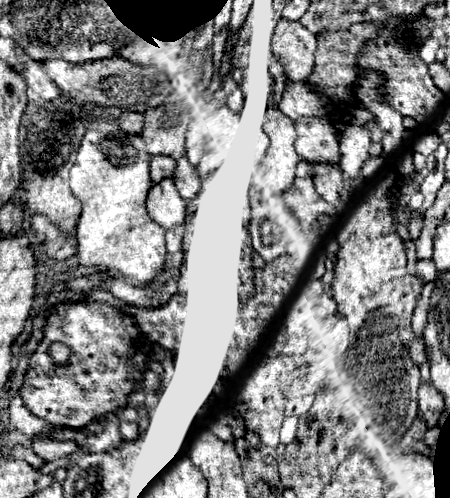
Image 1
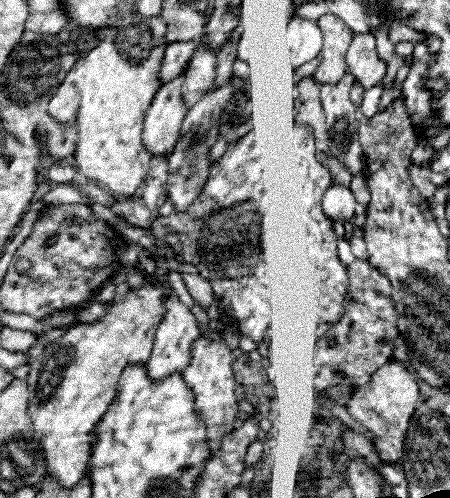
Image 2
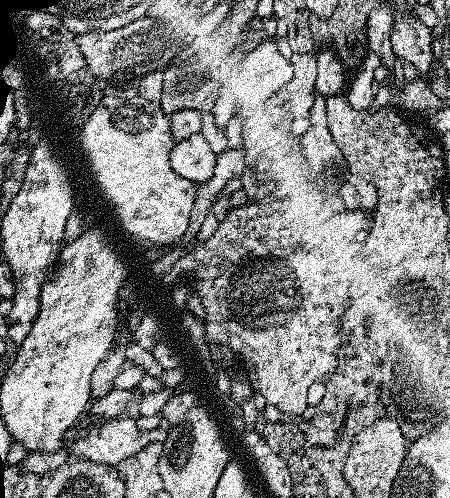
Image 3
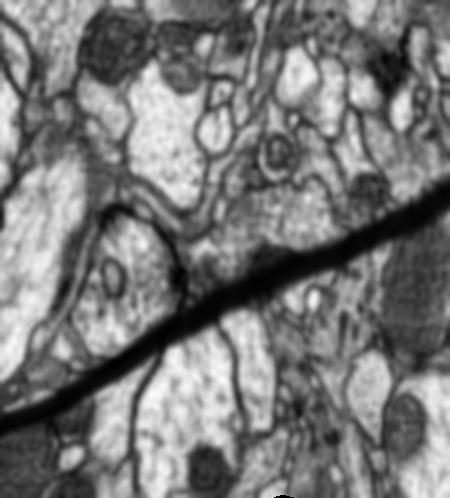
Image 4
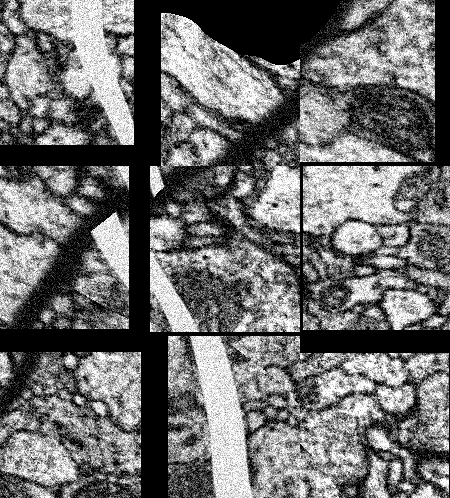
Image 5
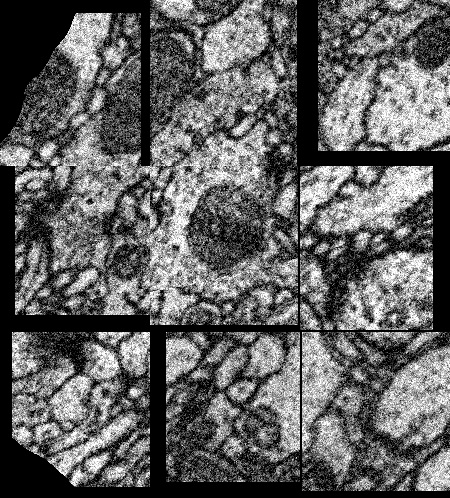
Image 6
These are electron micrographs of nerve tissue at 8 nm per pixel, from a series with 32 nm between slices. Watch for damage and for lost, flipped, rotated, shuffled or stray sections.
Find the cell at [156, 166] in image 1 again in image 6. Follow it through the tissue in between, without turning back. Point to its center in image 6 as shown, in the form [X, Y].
[240, 392]

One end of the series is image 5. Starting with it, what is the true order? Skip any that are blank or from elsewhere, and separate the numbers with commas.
5, 3, 4, 1, 6, 2

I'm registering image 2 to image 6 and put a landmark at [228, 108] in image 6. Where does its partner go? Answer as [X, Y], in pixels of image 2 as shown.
[346, 343]

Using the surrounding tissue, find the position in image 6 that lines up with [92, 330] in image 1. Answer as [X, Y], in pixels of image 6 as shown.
[361, 319]

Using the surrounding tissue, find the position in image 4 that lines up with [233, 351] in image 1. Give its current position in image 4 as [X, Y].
[226, 273]

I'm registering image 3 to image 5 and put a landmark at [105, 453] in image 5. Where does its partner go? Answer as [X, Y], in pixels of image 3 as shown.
[360, 388]

